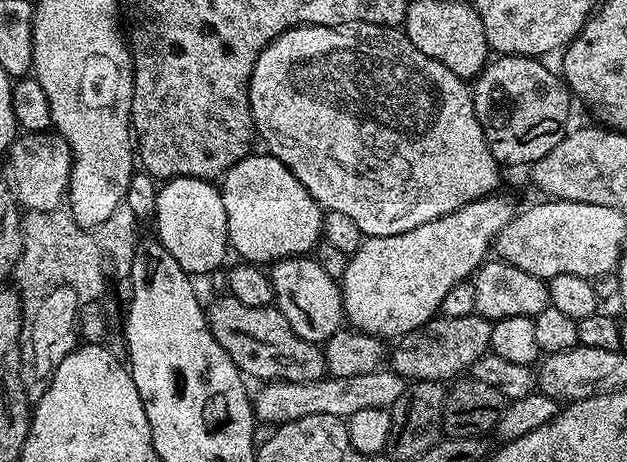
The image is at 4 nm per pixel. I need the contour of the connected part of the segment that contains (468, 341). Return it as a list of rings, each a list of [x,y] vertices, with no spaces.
[[[476,313],[452,318],[436,316],[421,328],[398,339],[396,346],[399,347],[389,354],[390,369],[401,375],[404,380],[417,382],[446,383],[447,378],[458,379],[466,375],[474,363],[490,351],[492,325],[490,318],[483,318]]]

